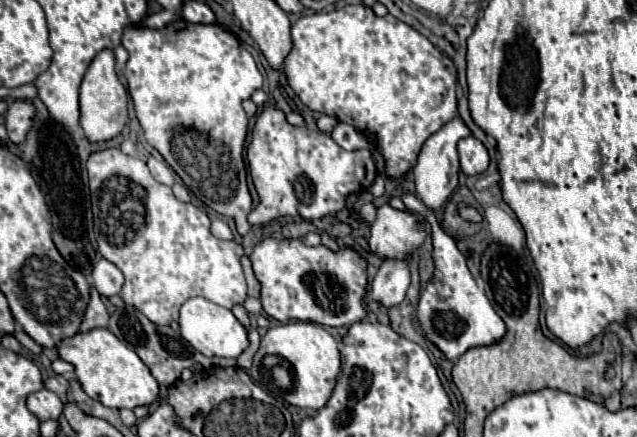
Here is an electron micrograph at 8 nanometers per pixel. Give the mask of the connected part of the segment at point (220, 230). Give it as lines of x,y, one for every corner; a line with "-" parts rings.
218,218
212,220
212,234
214,234
216,238
220,238
220,240
232,240
232,230
228,228
226,222
222,222
222,220
218,220

